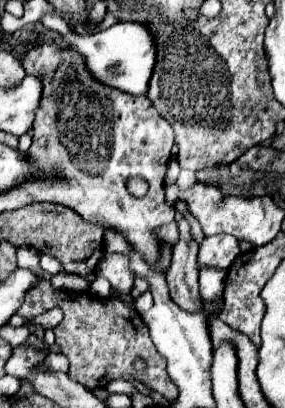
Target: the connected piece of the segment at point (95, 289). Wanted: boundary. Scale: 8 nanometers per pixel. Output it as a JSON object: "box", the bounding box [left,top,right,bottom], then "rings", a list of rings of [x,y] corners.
{"box":[90,276,112,298],"rings":[[[98,276],[92,284],[90,284],[90,294],[92,296],[96,296],[96,298],[110,298],[110,294],[112,294],[112,288],[110,288],[110,282],[106,280],[106,278],[102,278],[102,276]]]}

